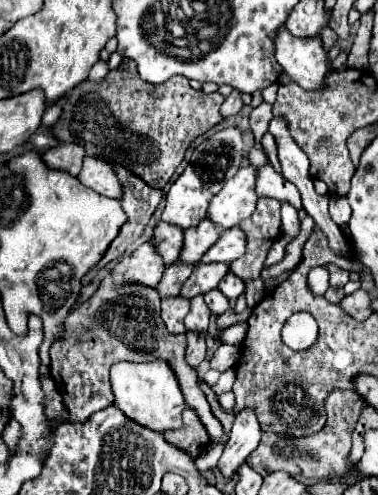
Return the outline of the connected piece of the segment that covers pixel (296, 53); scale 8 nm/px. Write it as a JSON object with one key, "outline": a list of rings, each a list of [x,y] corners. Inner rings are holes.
{"outline":[[[282,29],[276,37],[276,61],[284,73],[302,89],[324,89],[328,69],[328,57],[320,37],[292,37]]]}

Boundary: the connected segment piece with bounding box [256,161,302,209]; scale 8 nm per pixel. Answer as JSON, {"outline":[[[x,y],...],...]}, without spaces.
{"outline":[[[266,161],[266,165],[262,165],[262,167],[258,169],[256,193],[258,193],[258,197],[270,197],[270,199],[278,199],[278,201],[290,201],[290,205],[294,205],[296,209],[302,207],[298,189],[296,189],[290,181],[286,181],[286,179],[270,165],[270,161]]]}

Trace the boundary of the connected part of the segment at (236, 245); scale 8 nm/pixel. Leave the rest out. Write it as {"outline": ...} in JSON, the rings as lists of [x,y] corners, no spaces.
{"outline":[[[234,227],[226,229],[218,241],[204,253],[200,263],[232,263],[234,259],[242,257],[246,251],[246,235]]]}

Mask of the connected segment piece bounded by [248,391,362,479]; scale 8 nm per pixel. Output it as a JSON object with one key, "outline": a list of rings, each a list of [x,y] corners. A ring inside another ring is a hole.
{"outline":[[[332,391],[326,399],[326,413],[328,421],[322,429],[322,433],[316,433],[312,437],[304,439],[290,439],[278,433],[264,433],[260,445],[254,449],[254,453],[248,457],[250,467],[266,477],[274,471],[288,471],[292,477],[306,477],[306,479],[342,479],[346,473],[352,473],[354,467],[350,467],[346,461],[350,447],[352,447],[352,431],[358,421],[362,409],[362,401],[354,391]]]}

